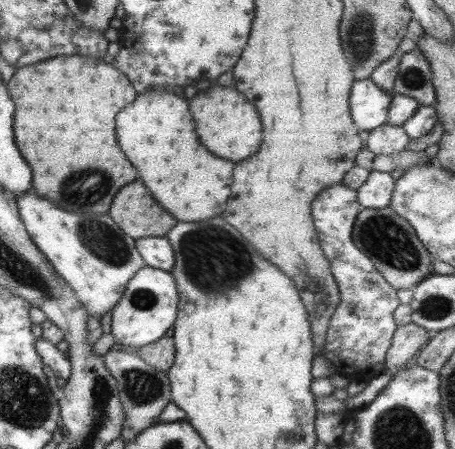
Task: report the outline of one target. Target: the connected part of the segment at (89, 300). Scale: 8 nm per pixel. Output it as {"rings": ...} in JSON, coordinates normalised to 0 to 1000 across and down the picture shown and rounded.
{"rings":[[[70,419],[35,439],[35,459],[44,494],[64,532],[81,548],[81,557],[108,579],[108,588],[116,592],[123,610],[130,610],[130,617],[152,633],[152,641],[169,659],[174,677],[191,690],[191,699],[198,704],[240,695],[262,673],[286,619],[321,590],[297,552],[295,535],[270,521],[244,492],[237,477],[160,477],[160,472],[130,468],[130,463],[112,459],[112,450],[86,441]]]}

